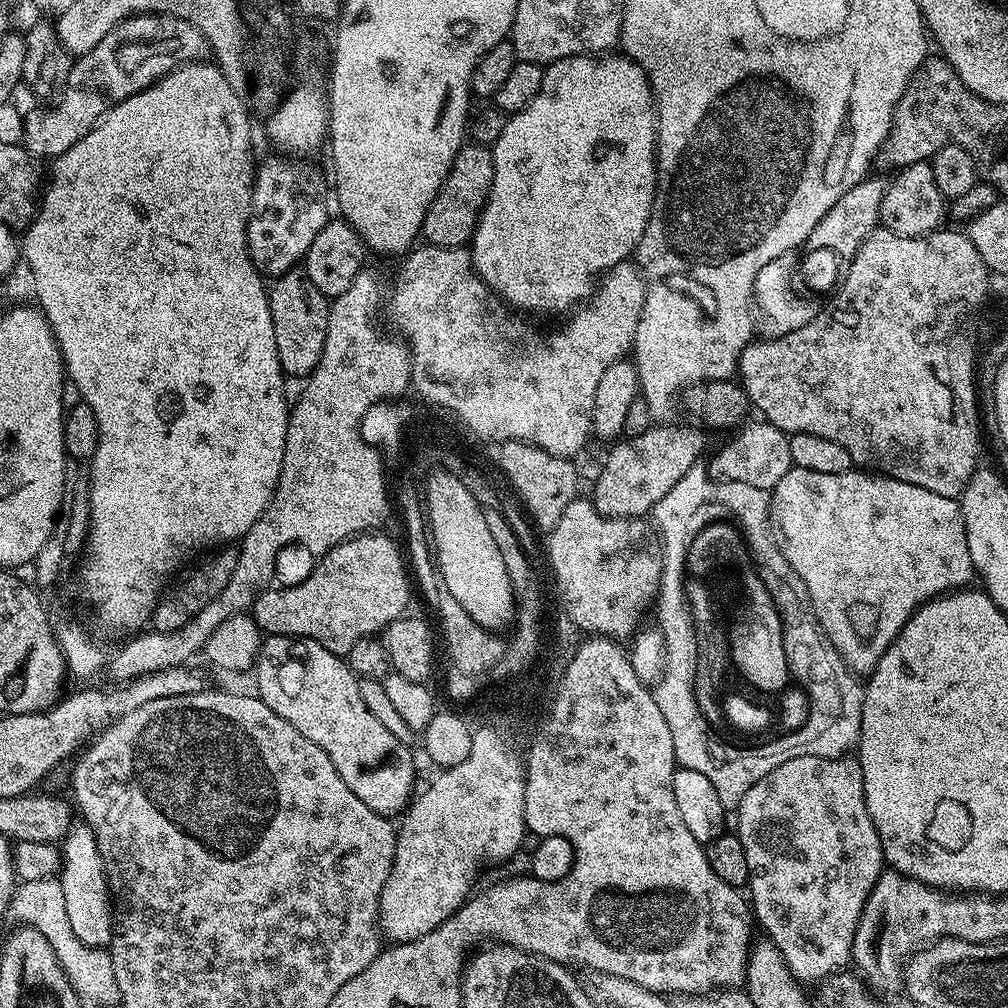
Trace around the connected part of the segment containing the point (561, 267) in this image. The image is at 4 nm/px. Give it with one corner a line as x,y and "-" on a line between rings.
589,54
562,58
544,68
542,90
534,94
534,102
522,110
511,113
506,122
506,130
498,142
490,145
494,158
494,182
488,201
476,224
476,233
470,241
472,264
491,292
496,293
505,304
521,313
564,312
568,314
591,297
598,278
615,264
629,259
636,251
636,243
642,238
648,220
652,217
658,200
656,192
656,109
652,99
652,88
648,78
633,60
623,54

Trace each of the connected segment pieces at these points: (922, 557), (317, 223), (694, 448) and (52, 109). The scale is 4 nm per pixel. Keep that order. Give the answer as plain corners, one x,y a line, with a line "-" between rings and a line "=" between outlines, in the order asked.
793,466
786,478
778,482
770,492
770,520
774,525
775,535
786,562
804,580
808,591
808,600
812,604
812,612
828,636
828,641
835,646
838,654
847,662
849,668
857,674
871,673
882,654
894,642
894,638
906,626
906,622
920,609
927,600
934,600
953,590
960,590
973,579
974,569
970,550
966,546
966,526
962,518
959,499
951,500
942,494
934,494
930,490
922,490
922,486
914,486
910,482
894,480
891,476
873,474
868,470
853,470
842,474
814,474
814,470
802,470
=
272,154
269,160
261,159
256,169
256,186
252,191
252,216
248,219
248,253
254,262
254,266
265,277
275,278
280,276
283,272
288,272
291,268
297,267
303,261
304,255
310,250
310,242
314,242
314,238
318,238
318,230
322,230
322,226
326,226
330,219
328,213
328,204
324,201
324,188
320,185
320,180
316,177
316,172
312,168
307,168
307,163
297,162
292,158
285,158
280,154
=
660,422
648,428
642,434
630,436
613,443
596,476
596,485
592,488
590,499
593,506
604,516
617,516
623,520
629,518
644,518
651,513
662,498
668,496
686,473
697,465
700,455
704,452
704,444
688,428
683,428
677,422
=
151,14
126,17
94,50
73,63
67,82
52,102
56,104
24,112
23,147
36,158
62,155
118,102
146,90
183,64
199,61
203,57
200,55
208,51
204,35
182,18

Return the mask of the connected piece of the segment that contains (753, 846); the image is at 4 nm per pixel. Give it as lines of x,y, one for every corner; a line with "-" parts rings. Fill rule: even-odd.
852,754
790,758
746,790
734,816
734,831
746,850
746,888
752,891
750,907
755,923
764,927
763,935
778,946
797,980
805,985
827,980
849,963
866,898
886,868
878,830
874,830
870,810
866,810
859,759

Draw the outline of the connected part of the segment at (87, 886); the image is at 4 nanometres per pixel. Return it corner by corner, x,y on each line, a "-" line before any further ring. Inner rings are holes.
83,822
73,823
62,841
58,879
62,886
62,898
66,900
66,918
70,918
70,930
78,934
78,942
91,948
107,949
112,942
112,897
102,854
98,854
98,842

